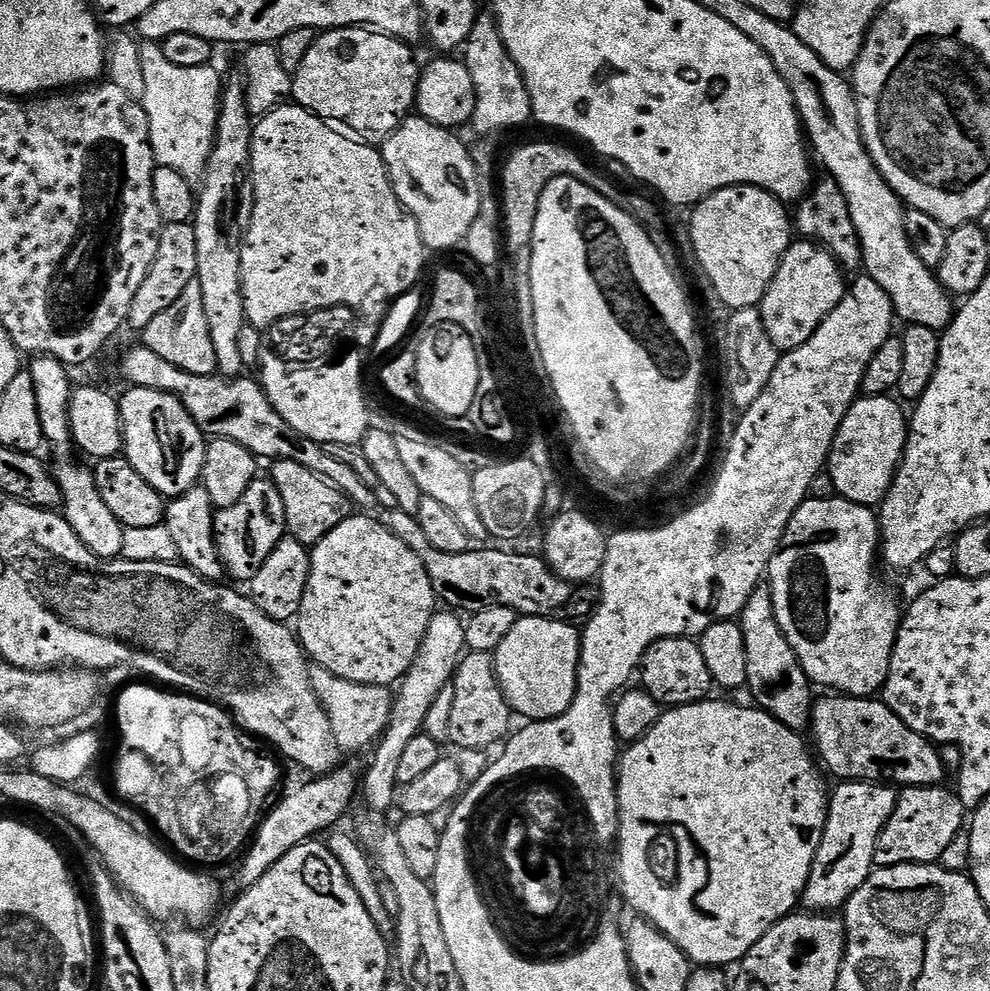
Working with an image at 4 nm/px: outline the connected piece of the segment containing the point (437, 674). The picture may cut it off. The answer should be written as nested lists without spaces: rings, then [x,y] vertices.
[[[437,610],[432,613],[430,626],[422,638],[420,653],[412,664],[412,669],[404,675],[398,691],[392,702],[392,717],[388,719],[388,727],[375,747],[372,766],[368,774],[362,778],[362,792],[368,796],[368,804],[376,812],[384,812],[392,803],[398,800],[398,762],[402,762],[402,754],[406,746],[415,736],[424,731],[426,714],[430,714],[430,706],[438,698],[442,689],[449,687],[456,667],[460,664],[462,653],[465,651],[464,626],[465,621],[459,620],[457,613],[452,610]]]

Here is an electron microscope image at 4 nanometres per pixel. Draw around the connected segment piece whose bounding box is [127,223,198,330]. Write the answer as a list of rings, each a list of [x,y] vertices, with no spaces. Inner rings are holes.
[[[191,223],[164,224],[160,229],[158,254],[154,258],[154,266],[150,266],[150,274],[146,274],[146,282],[138,290],[134,302],[130,302],[130,314],[127,327],[143,330],[162,314],[162,310],[170,310],[178,298],[182,298],[182,290],[195,280],[198,270],[198,238],[195,227]]]

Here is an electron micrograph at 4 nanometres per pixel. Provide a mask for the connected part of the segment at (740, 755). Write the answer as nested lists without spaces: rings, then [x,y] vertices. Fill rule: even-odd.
[[[716,699],[684,704],[681,708],[668,708],[654,726],[654,730],[650,730],[650,734],[623,749],[618,762],[618,888],[624,891],[624,896],[628,899],[629,906],[636,911],[637,917],[649,920],[656,928],[662,929],[688,955],[693,965],[706,968],[720,968],[725,966],[724,964],[739,965],[754,946],[754,942],[758,942],[758,938],[766,935],[782,917],[791,916],[797,911],[804,895],[804,887],[812,873],[818,846],[824,837],[824,828],[828,825],[830,805],[829,789],[824,789],[825,773],[813,749],[812,752],[808,749],[801,733],[778,722],[770,713],[759,707],[743,708],[740,704],[727,704],[724,700]]]

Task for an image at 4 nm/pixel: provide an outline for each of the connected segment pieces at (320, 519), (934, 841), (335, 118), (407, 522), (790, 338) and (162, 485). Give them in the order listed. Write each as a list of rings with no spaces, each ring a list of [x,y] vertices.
[[[278,460],[271,465],[270,479],[278,486],[278,494],[282,494],[282,502],[286,506],[288,532],[291,539],[309,546],[315,546],[319,540],[326,538],[334,526],[353,515],[354,505],[347,494],[338,491],[330,481],[314,474],[314,470],[306,470],[306,466],[298,466],[298,462]]]
[[[933,786],[930,788],[906,788],[899,793],[896,809],[890,822],[882,830],[880,841],[876,847],[876,868],[889,868],[899,864],[934,864],[954,842],[954,838],[966,824],[966,809],[955,791],[947,792],[947,787]]]
[[[363,26],[321,31],[292,77],[291,99],[315,116],[343,126],[363,143],[383,145],[416,107],[422,68],[412,52],[404,41]]]
[[[401,508],[381,511],[378,519],[382,526],[386,526],[386,530],[390,530],[390,534],[394,534],[398,538],[402,538],[402,542],[406,542],[406,546],[410,546],[410,550],[414,550],[414,554],[418,554],[418,558],[422,562],[422,566],[426,566],[426,574],[430,574],[430,582],[436,591],[437,601],[444,600],[449,609],[461,610],[465,608],[465,613],[481,612],[490,606],[510,606],[510,610],[516,612],[517,617],[537,616],[540,619],[563,620],[569,622],[587,621],[590,615],[590,604],[588,608],[588,592],[584,584],[571,584],[569,580],[563,580],[550,565],[547,559],[541,558],[539,555],[527,556],[524,552],[503,552],[503,547],[492,546],[496,548],[484,548],[488,546],[480,546],[475,550],[469,550],[462,554],[446,554],[442,550],[437,550],[430,542],[430,538],[426,538],[426,533],[422,530],[419,519],[410,514],[406,514]]]
[[[803,238],[797,239],[786,250],[786,254],[780,259],[778,270],[768,287],[768,293],[760,301],[758,307],[762,314],[762,322],[766,326],[766,334],[774,342],[774,346],[781,350],[791,350],[802,346],[822,326],[822,322],[844,300],[846,293],[846,280],[844,284],[845,269],[840,263],[819,244]]]
[[[129,387],[125,396],[119,397],[120,420],[124,423],[123,455],[165,498],[186,494],[201,483],[209,441],[204,431],[190,418],[186,406],[177,396],[162,390]]]

